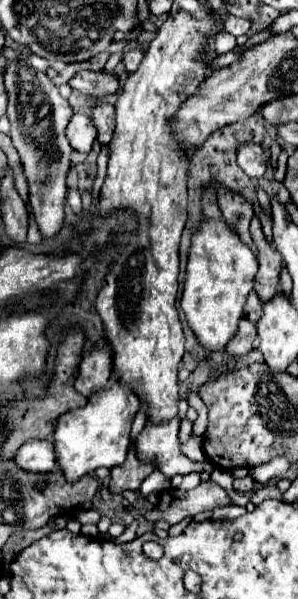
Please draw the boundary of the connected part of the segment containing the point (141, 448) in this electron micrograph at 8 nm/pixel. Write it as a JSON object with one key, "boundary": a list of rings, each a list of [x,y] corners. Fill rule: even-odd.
{"boundary":[[[179,416],[159,424],[147,420],[145,428],[135,438],[137,456],[143,462],[157,462],[157,468],[167,478],[173,478],[177,474],[189,474],[189,472],[211,473],[215,466],[209,459],[193,462],[179,450],[179,426],[181,426]]]}

